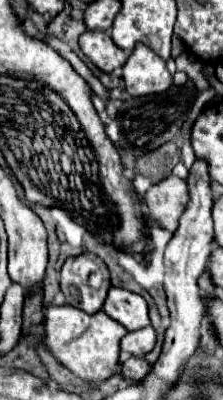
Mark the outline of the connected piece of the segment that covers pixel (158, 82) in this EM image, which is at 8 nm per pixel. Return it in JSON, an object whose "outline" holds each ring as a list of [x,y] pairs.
{"outline":[[[139,44],[123,66],[123,82],[129,96],[159,94],[171,86],[171,74],[151,48]]]}

